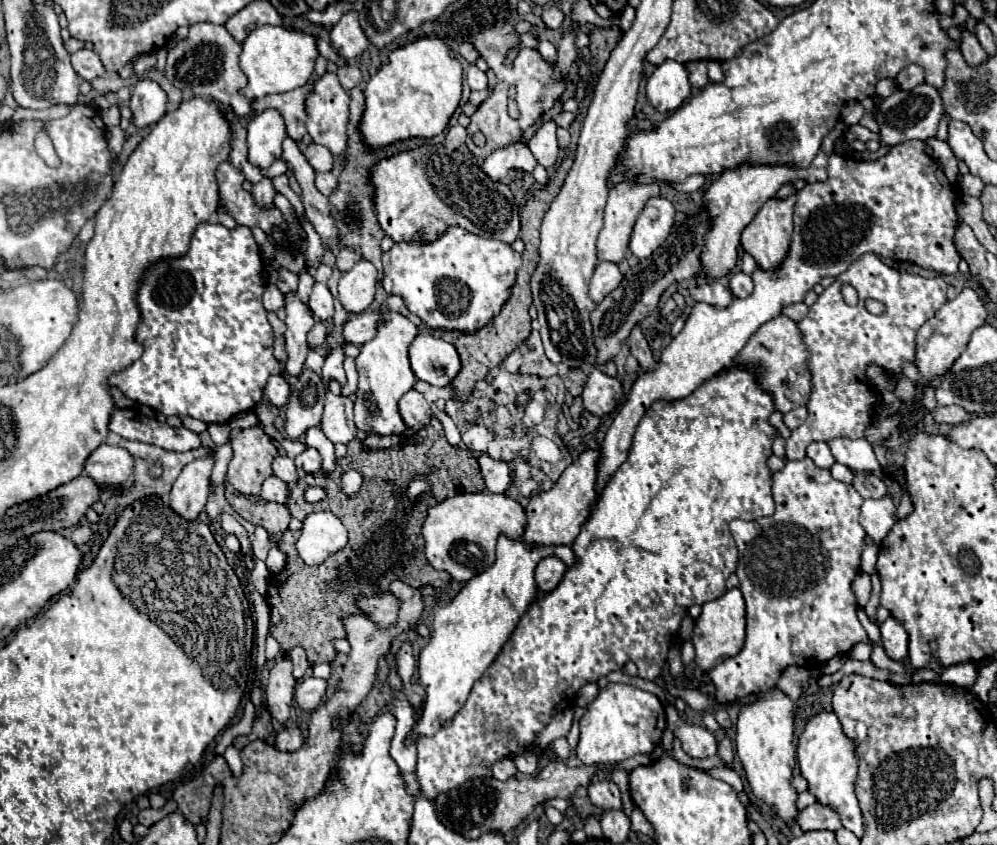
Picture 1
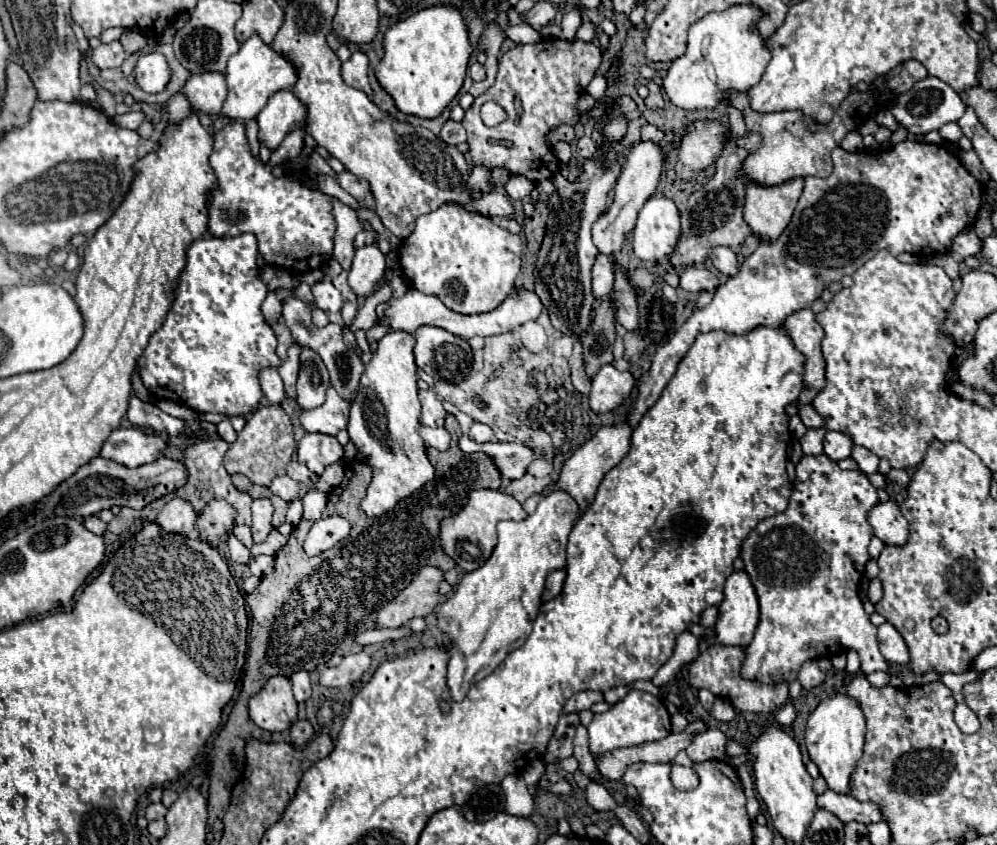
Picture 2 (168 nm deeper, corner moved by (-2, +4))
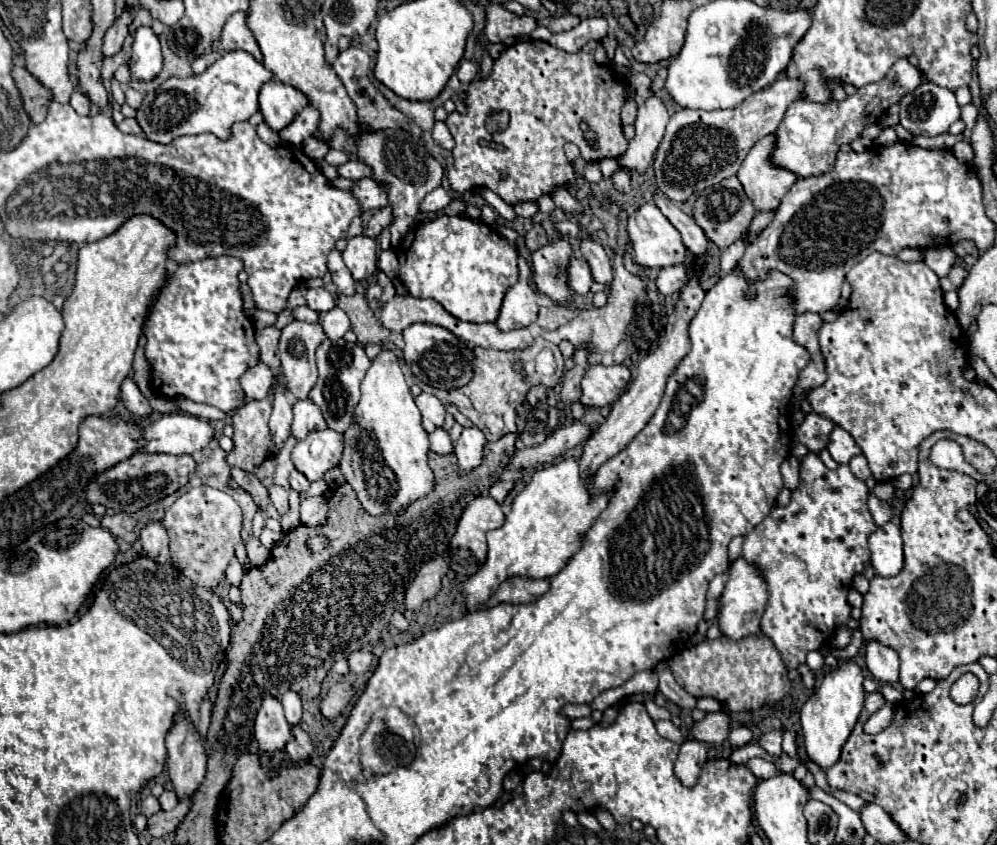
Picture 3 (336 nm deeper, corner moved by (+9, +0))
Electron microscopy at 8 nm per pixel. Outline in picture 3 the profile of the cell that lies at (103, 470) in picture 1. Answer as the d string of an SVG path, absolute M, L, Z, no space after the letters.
M166 414L142 430L146 444L138 452L174 456L196 454L202 452L212 438L214 430L206 420L190 414Z

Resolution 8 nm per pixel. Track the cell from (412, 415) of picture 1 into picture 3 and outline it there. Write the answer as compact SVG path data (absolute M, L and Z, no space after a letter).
M422 392L420 396L414 398L414 402L416 402L418 410L422 412L422 426L426 432L434 432L436 428L444 426L446 412L444 412L442 402L436 396Z

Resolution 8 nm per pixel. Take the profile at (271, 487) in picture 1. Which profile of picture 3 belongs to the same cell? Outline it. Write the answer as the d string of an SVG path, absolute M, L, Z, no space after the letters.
M270 486L268 488L268 492L270 492L270 502L274 504L274 508L280 512L280 514L284 514L286 510L288 510L288 490L284 490L282 486Z

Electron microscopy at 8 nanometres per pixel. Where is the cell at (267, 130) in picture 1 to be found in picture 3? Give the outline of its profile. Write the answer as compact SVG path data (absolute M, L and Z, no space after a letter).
M274 80L264 84L260 90L260 112L264 116L264 122L274 132L286 128L286 124L290 124L290 120L294 120L294 116L306 106L306 96L288 84Z

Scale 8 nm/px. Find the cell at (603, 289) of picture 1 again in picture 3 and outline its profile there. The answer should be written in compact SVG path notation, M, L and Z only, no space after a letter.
M572 258L572 260L570 260L568 278L570 278L572 290L578 292L578 294L588 294L592 282L594 282L592 272L590 272L590 266L586 264L584 258Z

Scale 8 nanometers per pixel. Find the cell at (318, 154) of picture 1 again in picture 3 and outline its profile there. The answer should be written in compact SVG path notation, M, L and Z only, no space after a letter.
M348 160L346 164L336 166L336 170L338 170L338 174L340 174L342 178L348 178L348 180L358 180L358 178L368 178L368 176L372 176L372 170L370 170L366 164L358 162L358 160Z

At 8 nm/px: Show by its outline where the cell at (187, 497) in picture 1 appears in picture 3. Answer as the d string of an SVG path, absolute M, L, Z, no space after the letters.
M150 520L148 524L144 524L144 528L140 530L140 542L144 554L150 556L152 560L166 562L170 558L168 536L166 528L162 528L162 520Z

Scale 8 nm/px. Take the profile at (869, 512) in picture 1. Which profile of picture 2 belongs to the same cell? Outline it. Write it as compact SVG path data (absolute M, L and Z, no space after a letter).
M881 502L869 512L873 534L887 546L905 546L909 538L909 524L895 502Z

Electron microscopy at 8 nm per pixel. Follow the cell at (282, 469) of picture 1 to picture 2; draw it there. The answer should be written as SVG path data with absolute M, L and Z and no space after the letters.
M291 462L289 468L287 468L287 476L293 478L295 482L301 482L301 484L307 484L307 486L311 486L317 480L317 476L301 462Z

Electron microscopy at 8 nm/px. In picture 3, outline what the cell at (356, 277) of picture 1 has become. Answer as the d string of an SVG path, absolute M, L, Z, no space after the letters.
M354 236L348 240L342 258L356 282L370 280L376 274L376 242L366 236Z

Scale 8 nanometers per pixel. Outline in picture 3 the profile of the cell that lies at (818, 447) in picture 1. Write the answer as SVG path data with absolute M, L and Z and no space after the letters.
M840 426L834 428L834 432L830 434L830 440L826 444L826 450L830 452L832 460L836 460L838 464L848 464L848 460L856 454L862 454L862 450L858 448L858 444L854 442L854 438L842 430Z

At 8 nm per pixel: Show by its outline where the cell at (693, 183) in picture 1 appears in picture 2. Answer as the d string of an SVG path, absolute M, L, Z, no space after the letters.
M645 124L641 128L641 138L643 140L657 140L657 144L661 144L661 146L663 146L663 140L665 140L663 132L657 126L651 126L651 124Z

